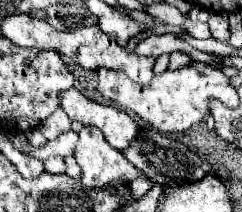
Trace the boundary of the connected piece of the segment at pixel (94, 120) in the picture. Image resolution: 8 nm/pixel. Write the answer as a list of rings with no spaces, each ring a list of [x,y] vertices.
[[[74,87],[60,93],[60,107],[72,121],[80,121],[82,125],[100,129],[104,139],[118,151],[126,149],[130,141],[134,141],[136,135],[140,133],[140,125],[136,125],[130,115],[118,111],[116,107],[98,105],[86,99]]]

